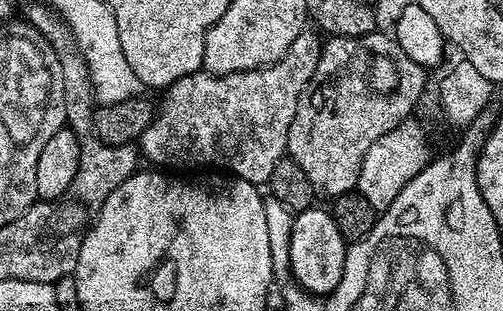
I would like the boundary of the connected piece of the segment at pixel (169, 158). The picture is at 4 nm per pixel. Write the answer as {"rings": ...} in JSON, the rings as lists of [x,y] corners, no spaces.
{"rings":[[[310,32],[299,33],[283,58],[262,69],[224,77],[200,71],[167,86],[163,102],[157,105],[149,127],[137,142],[142,156],[144,153],[155,167],[183,165],[186,161],[191,165],[224,165],[228,174],[254,185],[270,182],[273,167],[287,153],[287,136],[299,93],[317,69],[321,41]]]}

